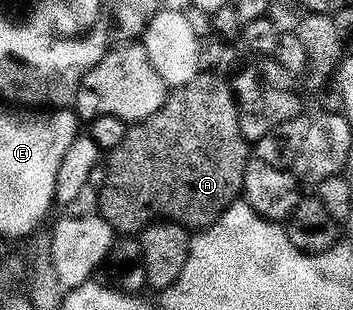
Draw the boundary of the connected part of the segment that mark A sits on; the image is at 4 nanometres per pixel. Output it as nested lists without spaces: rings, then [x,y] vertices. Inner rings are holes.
[[[202,74],[189,85],[170,91],[165,105],[151,118],[132,125],[123,144],[108,153],[104,165],[105,185],[99,188],[99,214],[113,227],[114,233],[140,234],[158,222],[204,230],[211,227],[231,205],[238,203],[245,190],[245,171],[249,168],[251,144],[241,133],[237,97],[230,81],[220,78],[217,74]]]

